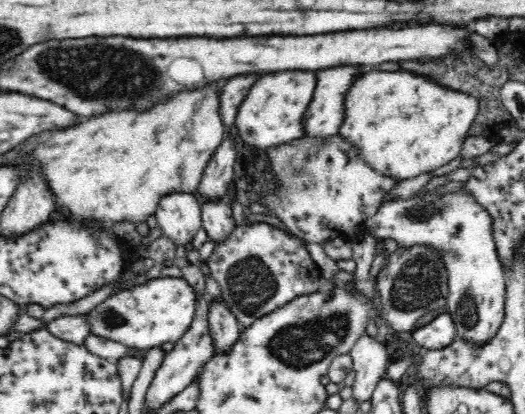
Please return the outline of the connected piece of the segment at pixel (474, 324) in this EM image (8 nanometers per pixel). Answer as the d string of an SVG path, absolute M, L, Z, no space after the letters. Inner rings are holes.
M464 189L444 197L438 197L438 193L433 192L423 198L416 195L409 200L386 202L379 206L379 210L364 224L368 233L378 237L379 241L394 239L400 244L400 247L430 246L438 250L448 270L448 286L450 286L448 303L442 313L452 317L458 338L466 342L470 348L481 348L494 339L500 327L504 325L507 286L505 269L499 261L492 239L492 228L490 228L492 217L488 215L488 210L476 205L472 196L464 194Z

